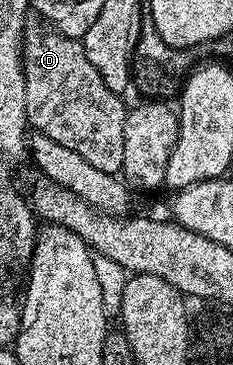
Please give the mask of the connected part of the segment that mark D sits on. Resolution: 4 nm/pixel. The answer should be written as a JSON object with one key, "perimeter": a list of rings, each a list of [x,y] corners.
{"perimeter":[[[29,20],[24,27],[24,47],[22,60],[24,63],[24,88],[32,91],[28,94],[28,120],[31,128],[37,133],[44,133],[50,139],[78,151],[86,163],[94,163],[107,173],[119,174],[124,168],[122,151],[124,150],[124,132],[128,109],[123,105],[121,94],[110,91],[106,83],[102,83],[102,75],[94,71],[94,63],[86,59],[83,44],[75,37],[62,35],[58,30],[43,20]]]}

